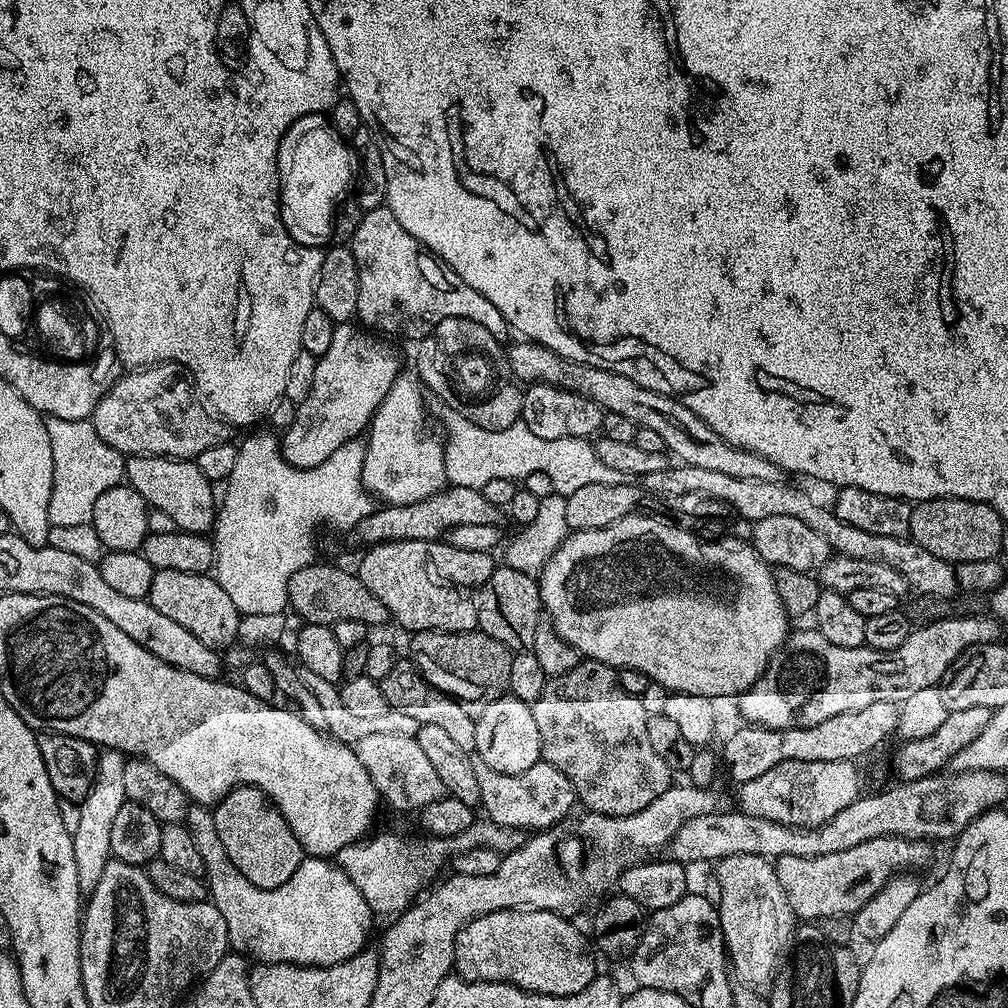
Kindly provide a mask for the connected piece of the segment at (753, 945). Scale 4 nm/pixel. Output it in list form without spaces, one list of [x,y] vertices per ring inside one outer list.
[[[730,854],[716,864],[716,877],[720,887],[718,911],[724,935],[724,947],[735,979],[761,994],[771,993],[776,975],[780,973],[793,947],[792,931],[798,925],[798,917],[792,912],[790,902],[778,882],[775,863],[769,857],[754,854]]]

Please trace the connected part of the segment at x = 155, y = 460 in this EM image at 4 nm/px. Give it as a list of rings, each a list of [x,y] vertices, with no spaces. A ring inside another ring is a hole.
[[[128,456],[124,462],[124,475],[128,487],[146,501],[149,509],[170,514],[179,531],[204,534],[215,525],[218,496],[212,493],[213,481],[198,470],[195,462],[174,460],[170,456]]]

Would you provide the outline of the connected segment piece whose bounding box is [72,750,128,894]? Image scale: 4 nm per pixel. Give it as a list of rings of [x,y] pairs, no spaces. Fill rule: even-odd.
[[[104,750],[99,753],[96,761],[96,779],[92,788],[79,801],[78,830],[72,832],[74,842],[74,866],[78,866],[78,882],[81,893],[91,894],[94,886],[98,886],[98,878],[102,878],[102,870],[106,870],[108,861],[113,859],[110,850],[110,830],[114,826],[114,818],[118,810],[128,800],[122,770],[124,769],[125,753],[119,750]]]

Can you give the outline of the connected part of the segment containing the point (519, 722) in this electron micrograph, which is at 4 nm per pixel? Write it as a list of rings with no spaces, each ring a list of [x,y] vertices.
[[[505,694],[487,701],[483,707],[476,716],[475,755],[479,760],[498,770],[498,774],[522,774],[522,770],[530,770],[530,766],[541,763],[538,725],[534,723],[531,704]]]

